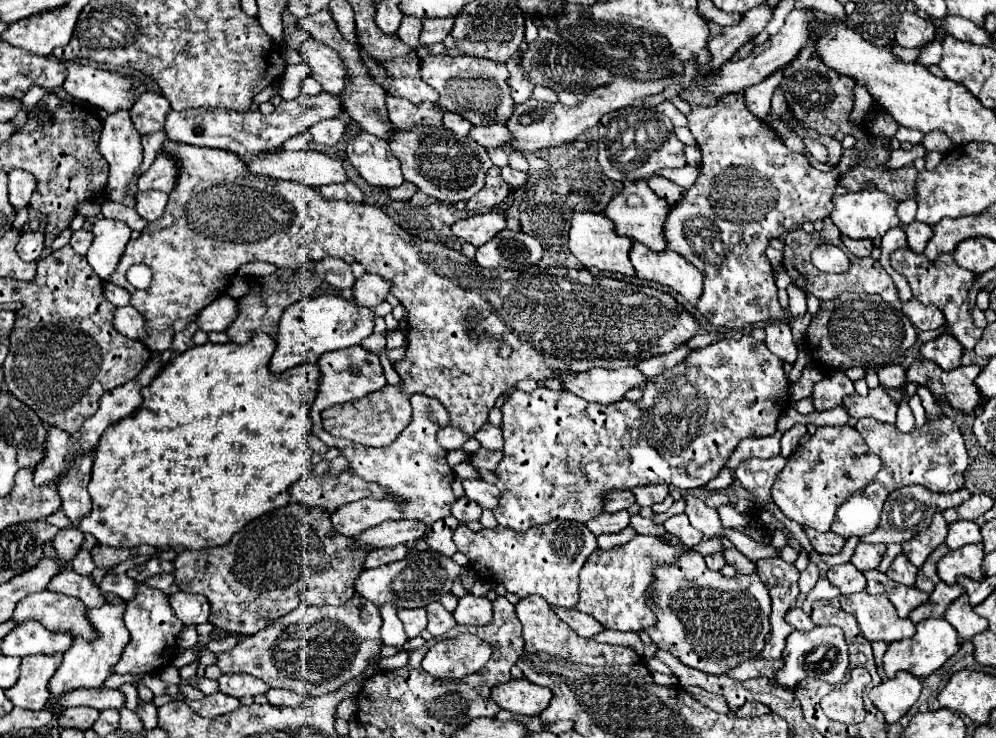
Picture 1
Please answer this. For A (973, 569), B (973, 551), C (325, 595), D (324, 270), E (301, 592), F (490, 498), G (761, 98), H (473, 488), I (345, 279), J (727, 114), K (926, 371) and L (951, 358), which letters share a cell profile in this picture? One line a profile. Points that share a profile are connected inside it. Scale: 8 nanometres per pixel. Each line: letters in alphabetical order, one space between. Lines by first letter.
A B
C E
D I
F H
G
J
K
L

